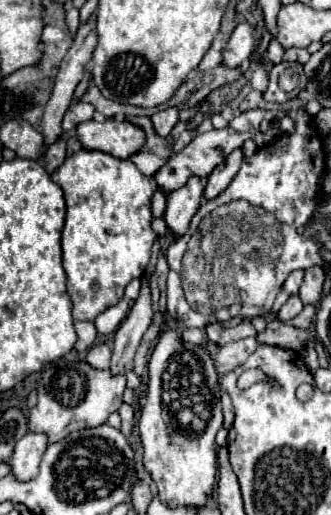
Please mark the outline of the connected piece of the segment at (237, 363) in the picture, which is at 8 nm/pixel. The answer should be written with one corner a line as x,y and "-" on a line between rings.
247,337
247,339
239,339
239,341
233,341
233,343
227,343
227,345
219,345
215,349
215,369
217,373
223,377
231,371
235,371
237,367
241,367
247,357
257,349
257,341
255,337

